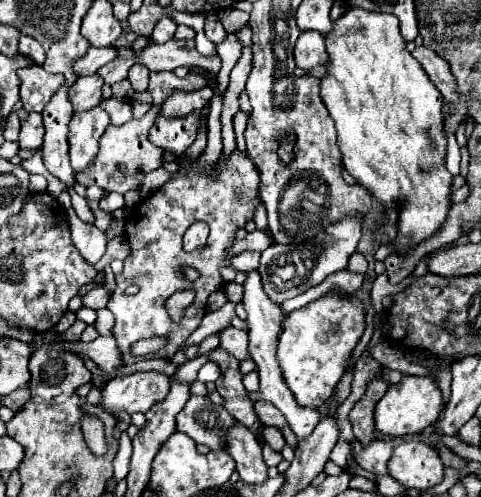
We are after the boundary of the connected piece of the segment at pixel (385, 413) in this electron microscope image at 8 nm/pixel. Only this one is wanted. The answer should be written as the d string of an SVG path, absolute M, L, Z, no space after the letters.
M403 376L401 382L391 384L385 396L377 402L373 420L375 420L375 428L385 436L407 436L407 434L417 434L423 428L435 424L441 412L443 412L441 390L435 386L431 378Z

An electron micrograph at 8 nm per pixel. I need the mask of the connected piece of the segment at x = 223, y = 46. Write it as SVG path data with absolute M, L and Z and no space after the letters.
M227 34L227 38L219 44L215 44L217 48L217 54L221 56L222 66L217 75L218 91L224 94L229 84L229 75L231 68L237 64L237 60L241 58L241 50L243 50L243 44L241 40L235 36L235 34Z

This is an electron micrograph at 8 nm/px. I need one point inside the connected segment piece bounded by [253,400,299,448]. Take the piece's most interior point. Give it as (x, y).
(270, 416)

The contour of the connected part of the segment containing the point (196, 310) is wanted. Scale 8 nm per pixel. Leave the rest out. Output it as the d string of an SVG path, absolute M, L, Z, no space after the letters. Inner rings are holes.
M237 150L231 154L231 158L227 160L227 164L221 168L221 158L219 162L213 166L213 172L203 172L203 174L187 174L189 168L195 164L197 160L185 160L185 162L179 162L181 168L177 172L177 176L173 180L169 180L163 188L159 188L153 196L149 196L147 200L143 200L139 206L135 206L135 210L129 214L127 222L125 222L125 236L131 244L131 254L127 256L125 260L125 268L119 276L115 276L117 280L117 288L115 292L111 294L109 298L109 304L107 308L113 312L115 316L115 326L113 326L113 336L123 352L123 360L125 364L133 364L135 360L141 360L141 358L135 358L131 354L131 346L133 342L137 340L143 340L143 338L153 338L153 336L159 336L159 338L167 338L167 346L161 350L161 352L155 352L155 354L149 354L149 356L143 356L143 358L171 358L175 354L175 350L179 348L179 344L183 344L193 330L199 328L203 316L205 316L205 302L207 302L207 296L219 288L223 288L223 280L221 280L221 266L229 266L231 264L231 258L227 256L229 254L229 246L235 242L235 232L237 228L243 228L247 220L253 218L253 212L255 208L261 204L259 200L259 174L255 174L255 166L251 166L251 162L247 162L247 154L239 154ZM217 174L217 180L213 180L211 176ZM193 222L205 222L209 224L211 228L211 234L207 238L207 244L205 246L199 246L195 248L193 252L185 252L183 250L183 234L187 232L187 228L193 224ZM181 266L191 266L199 272L199 278L195 282L187 282L183 280L183 274L181 274ZM131 284L137 284L139 286L139 292L135 296L127 296L125 294L125 288L131 286ZM187 288L193 288L197 294L195 294L195 300L183 310L183 316L179 322L173 322L171 316L167 314L167 308L165 308L165 302L167 298L177 292L177 290L187 290Z

